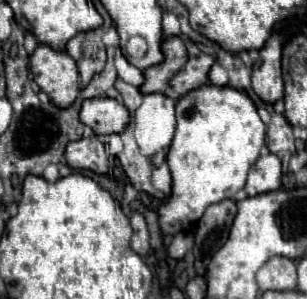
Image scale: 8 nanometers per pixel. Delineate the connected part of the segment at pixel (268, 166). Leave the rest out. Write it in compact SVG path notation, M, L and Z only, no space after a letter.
M264 154L256 160L256 164L248 172L246 192L248 196L272 192L280 188L282 178L282 162L276 154Z

